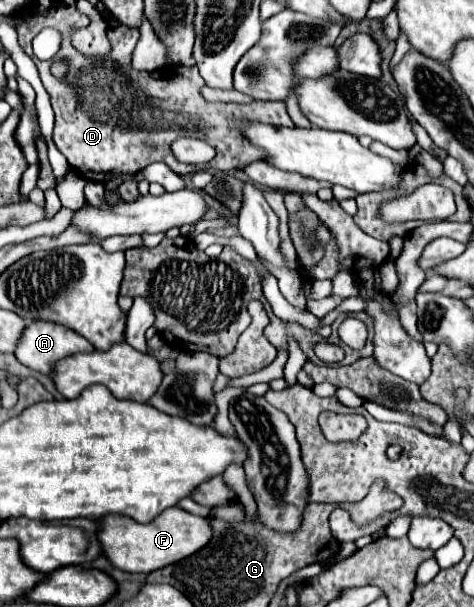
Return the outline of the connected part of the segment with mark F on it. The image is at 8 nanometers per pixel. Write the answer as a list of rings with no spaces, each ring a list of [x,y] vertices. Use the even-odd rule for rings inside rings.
[[[171,507],[157,515],[151,523],[143,525],[135,519],[123,515],[107,515],[101,519],[99,539],[103,545],[103,555],[119,569],[129,573],[151,573],[163,569],[171,563],[181,561],[205,547],[213,537],[213,529],[207,517],[191,515],[181,507]]]

